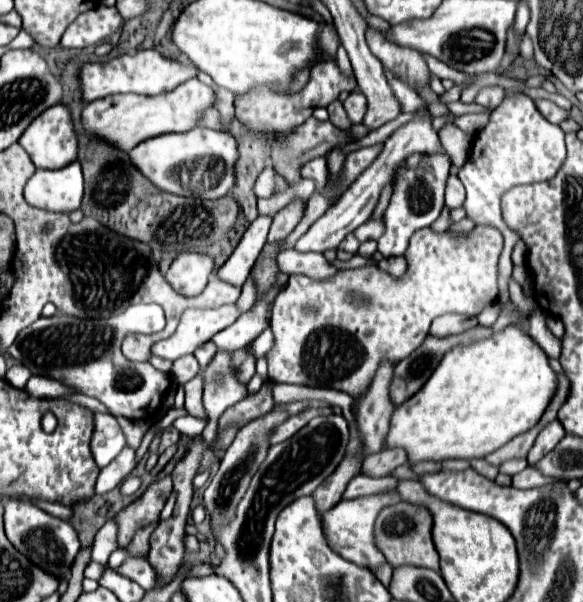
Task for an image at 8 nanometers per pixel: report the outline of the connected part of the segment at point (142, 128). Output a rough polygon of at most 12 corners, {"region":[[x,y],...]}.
{"region":[[198,78],[160,96],[114,94],[82,108],[88,136],[128,152],[186,132],[214,102]]}

